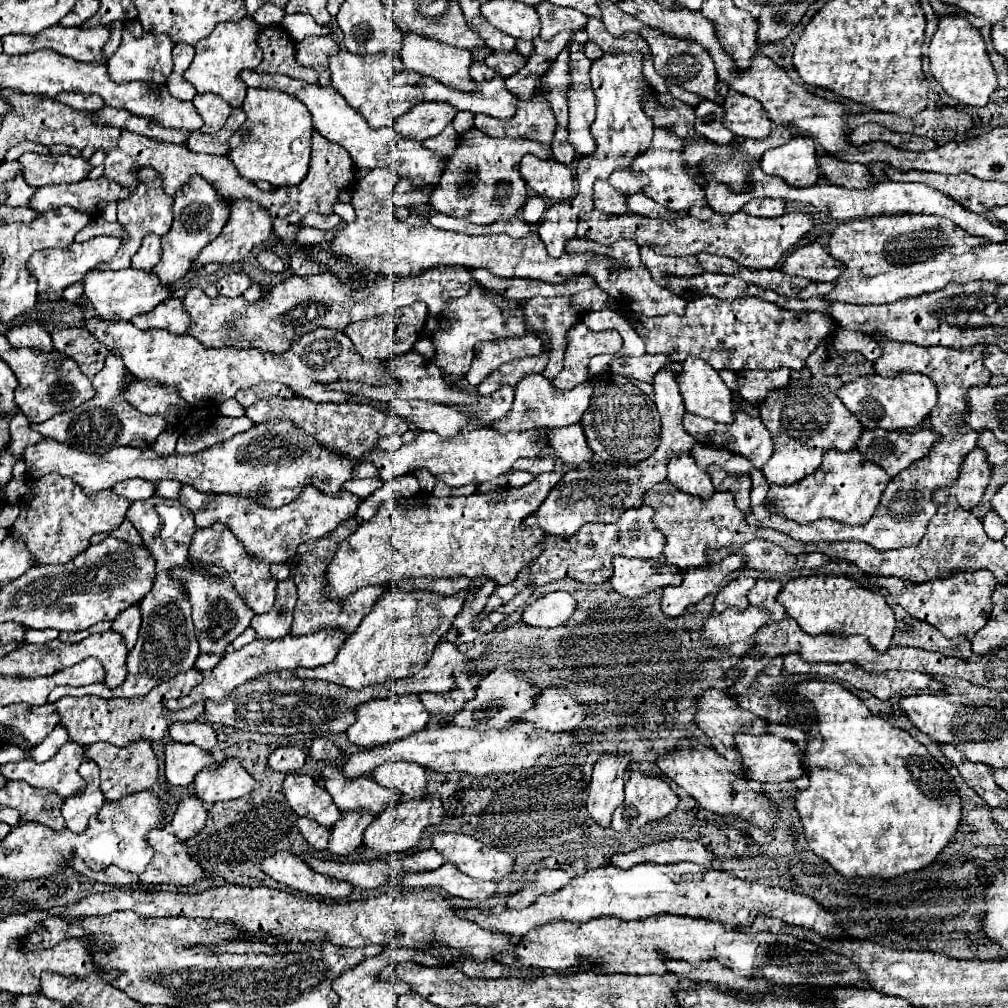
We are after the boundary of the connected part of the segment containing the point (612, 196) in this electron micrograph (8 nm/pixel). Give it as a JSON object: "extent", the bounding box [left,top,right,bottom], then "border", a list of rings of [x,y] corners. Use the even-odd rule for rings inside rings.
{"extent":[593,189,629,215],"border":[[[595,189],[593,193],[595,209],[609,213],[609,215],[625,215],[629,213],[627,197],[623,193],[617,193],[617,189]]]}

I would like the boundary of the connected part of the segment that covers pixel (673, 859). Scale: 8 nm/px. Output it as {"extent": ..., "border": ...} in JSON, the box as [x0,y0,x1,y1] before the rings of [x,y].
{"extent":[611,839,713,869],"border":[[[671,839],[671,841],[659,841],[653,845],[639,847],[629,853],[617,853],[611,857],[611,863],[621,869],[631,869],[639,863],[661,863],[661,865],[673,865],[681,861],[691,861],[701,865],[703,869],[711,869],[713,863],[713,851],[699,843],[699,841],[687,841],[687,839]]]}

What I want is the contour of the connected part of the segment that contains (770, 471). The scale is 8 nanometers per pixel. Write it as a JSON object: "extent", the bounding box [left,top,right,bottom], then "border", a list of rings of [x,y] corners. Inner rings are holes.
{"extent":[759,329,865,485],"border":[[[831,329],[831,335],[821,341],[821,345],[815,347],[815,351],[809,355],[805,367],[809,369],[811,377],[807,381],[795,379],[787,387],[771,391],[765,401],[759,405],[761,409],[761,421],[773,435],[775,451],[769,457],[769,461],[761,467],[763,475],[771,485],[793,485],[799,479],[811,475],[819,465],[821,457],[829,449],[849,451],[855,447],[855,439],[863,431],[861,423],[845,409],[841,399],[835,395],[835,391],[841,387],[841,379],[837,375],[837,369],[841,365],[857,365],[865,363],[865,357],[859,351],[837,351],[835,349],[835,329]]]}

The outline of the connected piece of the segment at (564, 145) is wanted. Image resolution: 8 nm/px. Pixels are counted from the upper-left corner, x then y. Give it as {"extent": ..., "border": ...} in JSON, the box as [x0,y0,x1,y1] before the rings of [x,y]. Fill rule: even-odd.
{"extent":[551,127,575,165],"border":[[[557,127],[551,145],[553,145],[553,157],[555,157],[557,161],[561,161],[561,163],[565,163],[565,165],[569,165],[569,163],[573,161],[575,153],[573,153],[573,145],[569,145],[569,141],[567,141],[567,131],[565,131],[565,129]]]}

